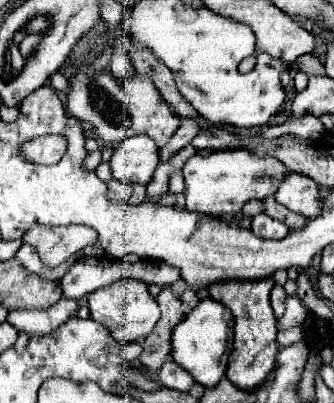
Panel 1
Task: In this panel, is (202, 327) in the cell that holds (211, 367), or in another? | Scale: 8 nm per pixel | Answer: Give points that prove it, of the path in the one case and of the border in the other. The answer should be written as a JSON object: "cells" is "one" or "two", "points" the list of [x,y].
{"cells":"one","points":[[202,347]]}

